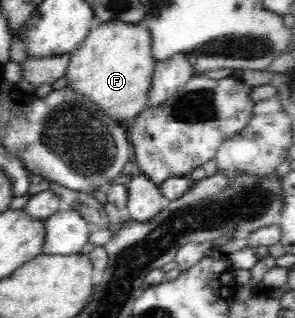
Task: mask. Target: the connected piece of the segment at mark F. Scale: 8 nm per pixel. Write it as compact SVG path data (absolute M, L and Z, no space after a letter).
M108 21L92 28L86 38L72 52L68 59L68 86L87 99L108 117L130 119L139 116L150 103L150 90L156 69L156 59L152 55L152 35L141 23L126 23L124 21Z

